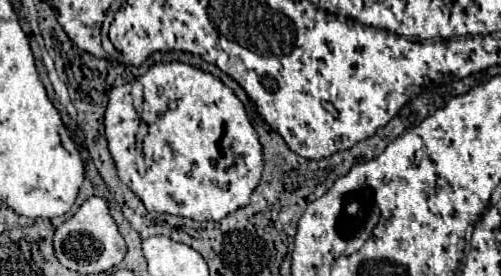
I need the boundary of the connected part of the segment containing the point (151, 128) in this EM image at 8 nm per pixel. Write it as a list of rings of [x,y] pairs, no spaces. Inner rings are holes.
[[[157,62],[157,64],[153,64],[141,76],[141,84],[143,84],[143,92],[145,92],[143,114],[141,116],[133,108],[133,100],[131,100],[131,94],[129,94],[129,90],[131,90],[129,84],[111,90],[109,104],[107,104],[107,110],[105,110],[105,138],[107,138],[107,144],[109,144],[109,152],[113,156],[113,162],[117,166],[119,180],[145,204],[145,208],[149,212],[167,212],[167,214],[175,214],[175,216],[183,216],[183,218],[191,218],[191,220],[199,220],[199,222],[209,222],[209,220],[221,220],[227,214],[231,214],[231,212],[247,206],[251,192],[257,188],[257,184],[261,180],[261,172],[263,172],[263,150],[261,150],[261,144],[259,144],[259,134],[253,128],[253,124],[249,122],[249,118],[247,118],[245,106],[233,94],[233,90],[229,86],[225,86],[211,72],[203,72],[203,70],[199,70],[195,66],[189,66],[189,64],[183,64],[183,62]],[[141,120],[147,124],[147,134],[145,134],[141,146],[137,146],[137,132],[139,132]]]

